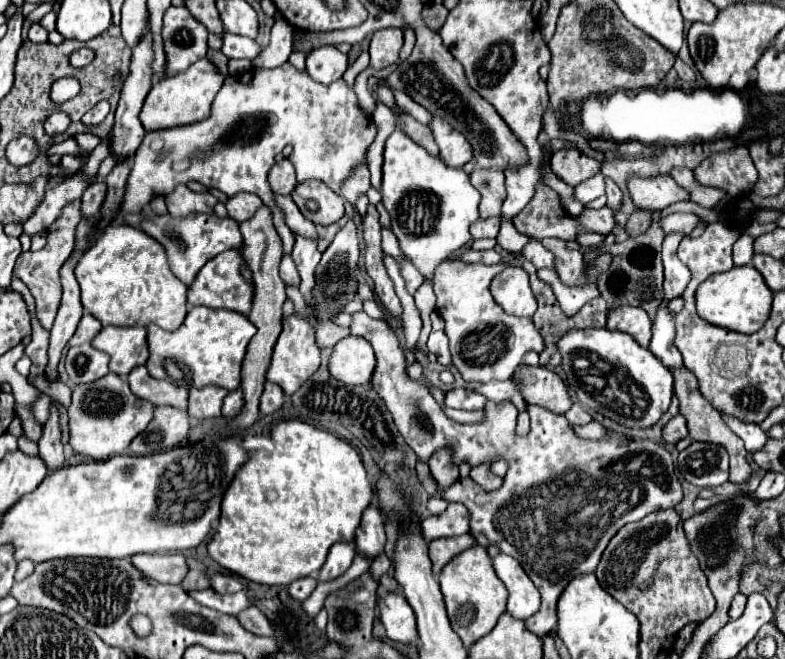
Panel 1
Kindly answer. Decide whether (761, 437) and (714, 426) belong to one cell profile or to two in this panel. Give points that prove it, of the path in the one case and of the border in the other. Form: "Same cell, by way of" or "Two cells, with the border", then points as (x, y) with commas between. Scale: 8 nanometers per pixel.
Two cells, with the border (720, 411), (722, 421), (728, 426), (728, 429), (731, 429), (742, 439), (750, 455)

